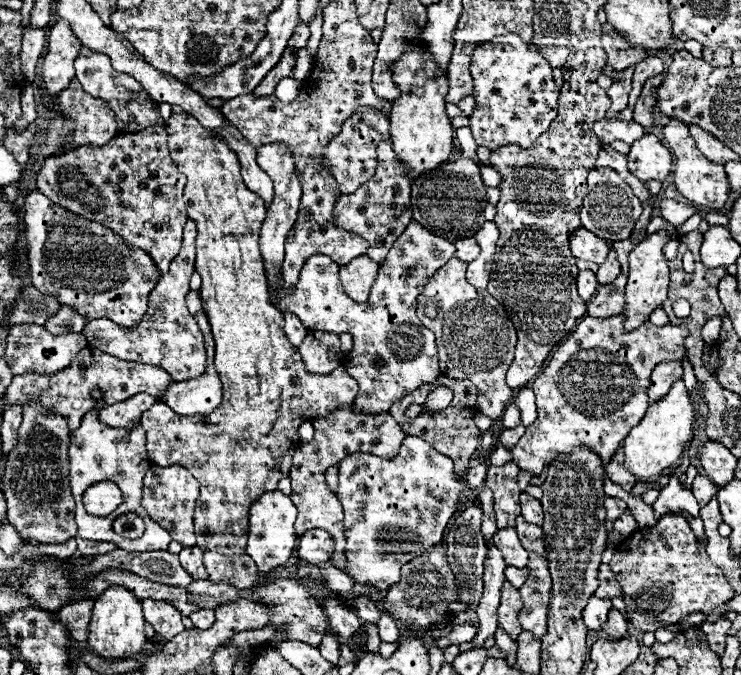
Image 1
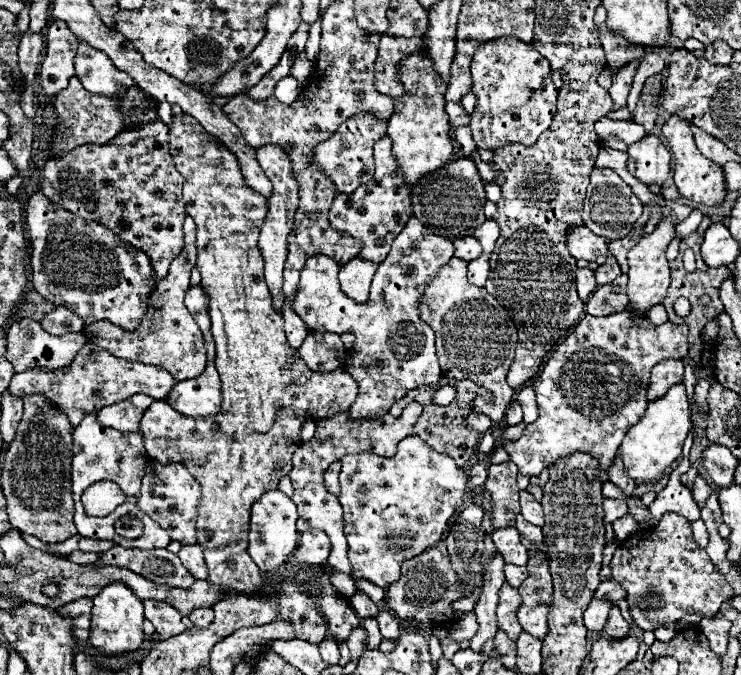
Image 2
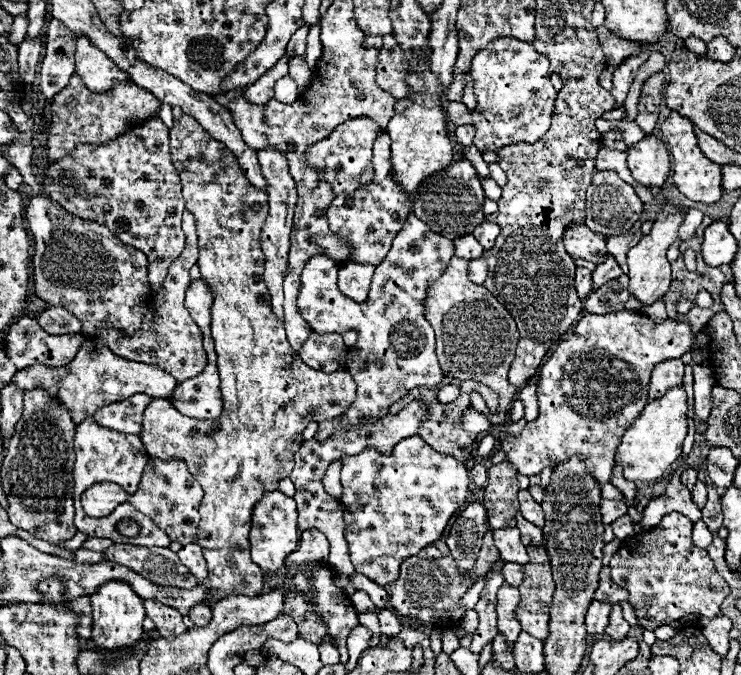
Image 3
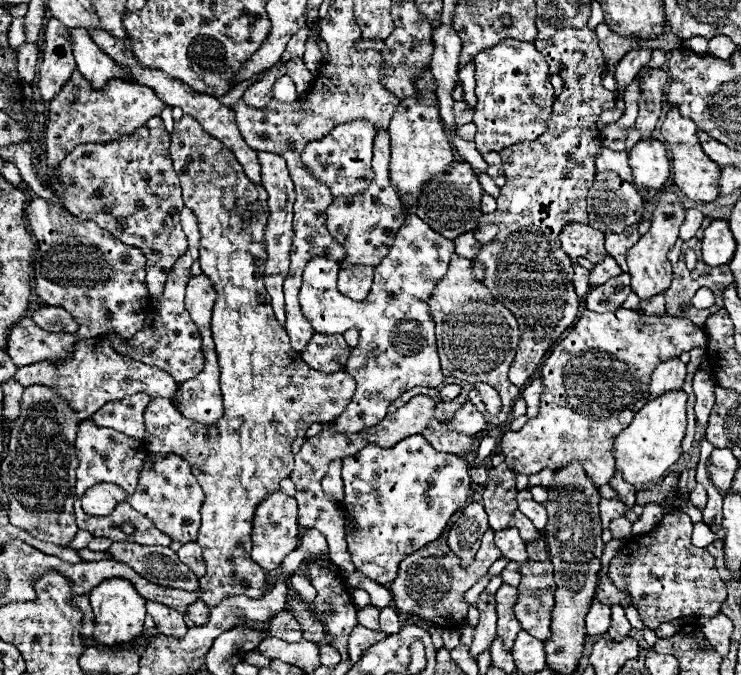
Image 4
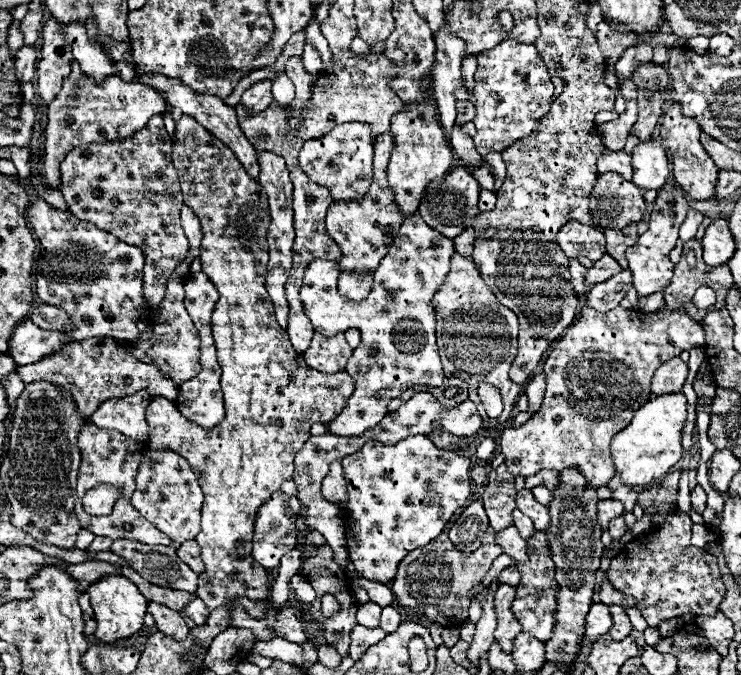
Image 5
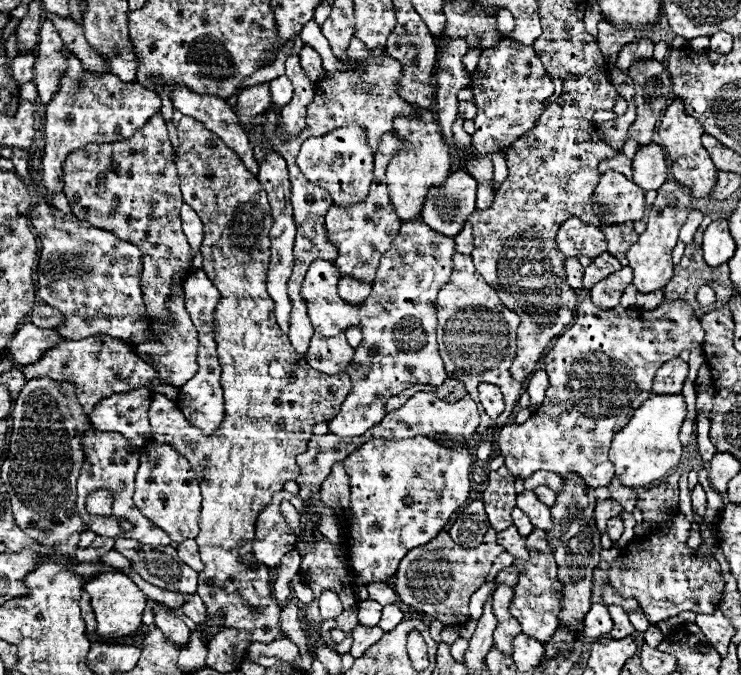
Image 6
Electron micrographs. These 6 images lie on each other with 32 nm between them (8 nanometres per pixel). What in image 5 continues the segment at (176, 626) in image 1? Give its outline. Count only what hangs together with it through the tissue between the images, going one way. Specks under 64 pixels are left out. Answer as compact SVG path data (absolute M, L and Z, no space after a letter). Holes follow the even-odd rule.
M150 602L148 604L148 612L154 616L156 620L156 628L164 634L164 636L172 636L174 640L184 640L188 636L188 626L184 624L180 612L164 606L164 604L156 604Z

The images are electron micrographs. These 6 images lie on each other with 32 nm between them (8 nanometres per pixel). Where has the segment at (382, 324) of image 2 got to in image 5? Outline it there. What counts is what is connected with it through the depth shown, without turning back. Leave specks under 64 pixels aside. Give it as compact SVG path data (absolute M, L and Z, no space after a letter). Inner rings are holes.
M410 216L404 220L390 252L376 268L372 292L362 302L350 302L338 294L336 280L340 268L336 262L316 258L308 264L300 288L300 302L304 304L304 314L312 320L314 330L332 336L346 332L348 328L358 328L362 334L360 344L354 348L346 366L346 372L356 382L354 394L348 398L342 414L328 426L338 436L360 436L368 428L374 428L388 414L388 402L408 388L442 386L444 372L434 336L436 320L430 300L448 276L452 254L452 240L428 228L420 216Z

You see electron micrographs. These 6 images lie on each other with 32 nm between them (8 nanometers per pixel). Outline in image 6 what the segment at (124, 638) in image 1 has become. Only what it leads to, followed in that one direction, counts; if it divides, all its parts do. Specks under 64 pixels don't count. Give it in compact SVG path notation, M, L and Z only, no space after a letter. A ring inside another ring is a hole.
M114 570L114 572L102 572L96 578L92 578L84 590L92 596L92 610L96 614L98 620L98 628L96 634L102 640L114 640L114 638L122 638L122 636L130 636L132 632L136 632L142 624L142 614L146 608L146 596L138 590L138 586L122 572Z

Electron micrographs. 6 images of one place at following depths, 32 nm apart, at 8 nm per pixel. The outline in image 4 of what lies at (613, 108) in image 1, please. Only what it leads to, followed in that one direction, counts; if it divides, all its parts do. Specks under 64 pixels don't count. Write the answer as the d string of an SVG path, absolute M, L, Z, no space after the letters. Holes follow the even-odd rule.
M640 48L640 50L634 50L634 52L626 54L618 62L616 72L614 72L614 78L616 78L616 90L614 90L614 94L616 94L616 98L624 98L626 86L636 78L640 68L650 60L650 54L652 54L652 50Z

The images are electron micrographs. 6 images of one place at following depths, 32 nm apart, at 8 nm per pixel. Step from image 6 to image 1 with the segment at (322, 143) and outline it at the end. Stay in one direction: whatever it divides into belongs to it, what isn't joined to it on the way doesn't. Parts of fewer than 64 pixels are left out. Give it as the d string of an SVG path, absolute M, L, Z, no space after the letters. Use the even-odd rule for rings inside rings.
M358 108L342 126L342 132L324 148L324 166L340 184L342 194L352 194L356 188L366 184L376 172L376 144L380 140L390 140L390 120L388 114L376 108Z

